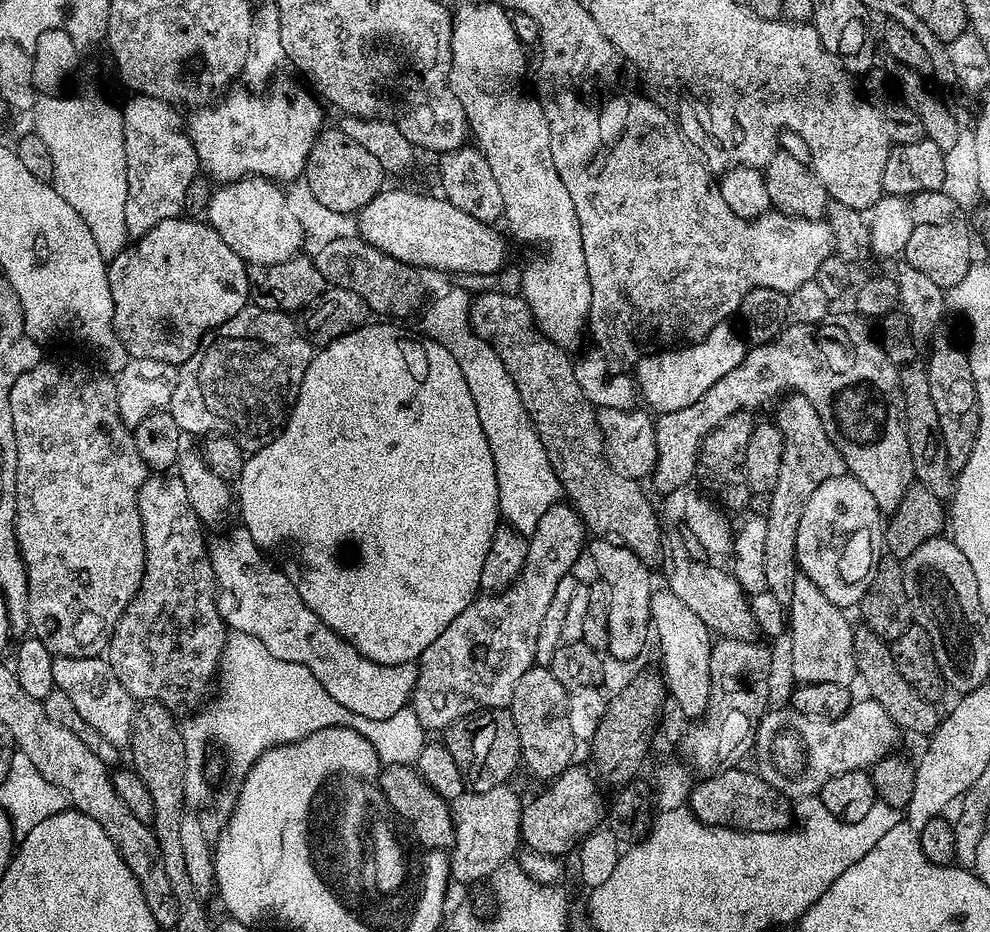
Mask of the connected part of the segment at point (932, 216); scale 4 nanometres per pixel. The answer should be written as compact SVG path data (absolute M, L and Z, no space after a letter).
M920 192L911 197L910 238L906 241L902 256L906 264L921 274L926 274L940 288L953 288L972 269L972 232L968 229L969 217L958 203L945 192Z

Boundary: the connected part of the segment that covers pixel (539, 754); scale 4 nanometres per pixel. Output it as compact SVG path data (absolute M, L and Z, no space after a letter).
M534 666L526 670L526 674L522 674L522 682L518 682L518 690L514 690L510 711L522 764L534 775L541 776L544 782L555 780L574 764L572 755L576 752L578 741L573 736L568 721L569 695L569 689L564 688L558 678L554 678L551 667L548 666Z

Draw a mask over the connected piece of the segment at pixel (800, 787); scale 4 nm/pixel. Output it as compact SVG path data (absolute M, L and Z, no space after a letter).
M871 698L863 699L853 702L846 714L837 720L815 720L814 717L806 717L787 707L776 708L773 712L765 711L754 728L756 760L760 763L759 771L763 779L789 798L814 796L819 793L822 786L826 786L826 782L830 782L830 778L846 774L850 770L871 769L876 761L889 755L895 749L892 747L899 742L900 736L902 737L901 729L897 728L888 711L880 703Z

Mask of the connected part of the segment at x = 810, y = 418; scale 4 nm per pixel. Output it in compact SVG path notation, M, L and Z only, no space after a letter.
M792 394L781 399L779 404L780 409L776 412L774 423L783 438L782 463L779 466L778 479L768 496L768 510L764 513L767 522L766 542L769 546L792 546L796 543L802 510L811 494L830 477L845 475L846 469L840 450L834 446L822 426L822 418L818 418L818 410L814 410L806 397Z

